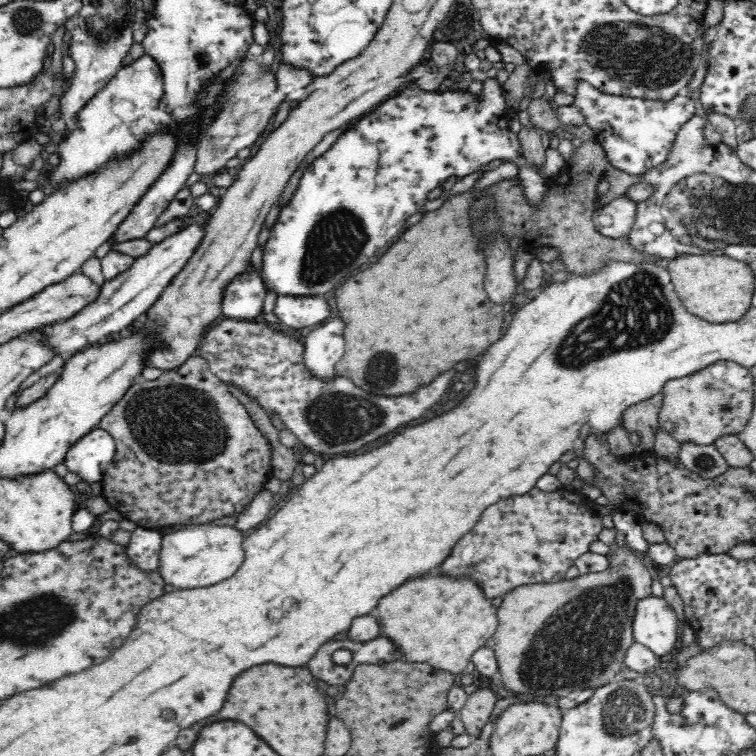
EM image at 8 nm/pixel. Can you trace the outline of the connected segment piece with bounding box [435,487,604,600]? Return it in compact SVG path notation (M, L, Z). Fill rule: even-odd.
M534 488L530 490L526 495L523 496L512 496L508 498L508 500L500 500L498 504L494 504L494 506L490 506L490 508L486 508L486 512L482 514L482 518L480 518L480 522L454 546L454 550L452 550L452 554L446 558L442 562L442 568L440 570L435 570L440 575L446 575L448 577L470 577L473 581L478 583L478 586L482 587L482 591L486 594L486 598L492 600L493 598L498 598L498 596L504 596L508 594L508 592L513 591L516 587L521 587L529 584L536 583L556 583L558 581L565 580L566 572L568 572L568 568L570 566L574 566L577 563L577 559L582 556L582 554L590 551L590 544L594 542L594 540L598 540L600 532L604 528L601 517L592 512L592 510L588 510L586 508L586 497L582 495L580 492L578 494L572 494L573 492L566 492L566 490L556 490L554 492L544 492L544 490L539 490L538 488Z

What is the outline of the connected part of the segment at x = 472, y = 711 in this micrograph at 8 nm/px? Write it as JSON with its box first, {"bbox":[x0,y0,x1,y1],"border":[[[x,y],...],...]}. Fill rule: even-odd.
{"bbox":[459,687,497,738],"border":[[[481,687],[468,696],[466,704],[459,710],[467,736],[472,738],[480,736],[482,727],[490,721],[493,714],[494,704],[497,701],[495,695],[492,688]]]}

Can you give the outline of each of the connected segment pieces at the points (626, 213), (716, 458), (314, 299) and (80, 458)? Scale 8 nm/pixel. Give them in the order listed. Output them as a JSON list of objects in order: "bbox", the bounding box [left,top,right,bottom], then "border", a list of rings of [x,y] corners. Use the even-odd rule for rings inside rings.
[{"bbox":[593,195,637,238],"border":[[[620,195],[604,206],[598,206],[593,214],[597,231],[610,238],[627,238],[634,224],[637,203],[626,195]]]},{"bbox":[678,443,730,479],"border":[[[685,443],[681,445],[678,456],[688,470],[704,479],[716,479],[730,467],[715,445]]]},{"bbox":[274,296,330,331],"border":[[[284,296],[277,297],[274,314],[281,327],[294,331],[307,331],[309,326],[321,324],[330,316],[330,306],[318,296]]]},{"bbox":[63,428,116,483],"border":[[[95,428],[69,449],[63,462],[82,482],[101,483],[103,472],[116,452],[113,436],[102,428]]]}]

